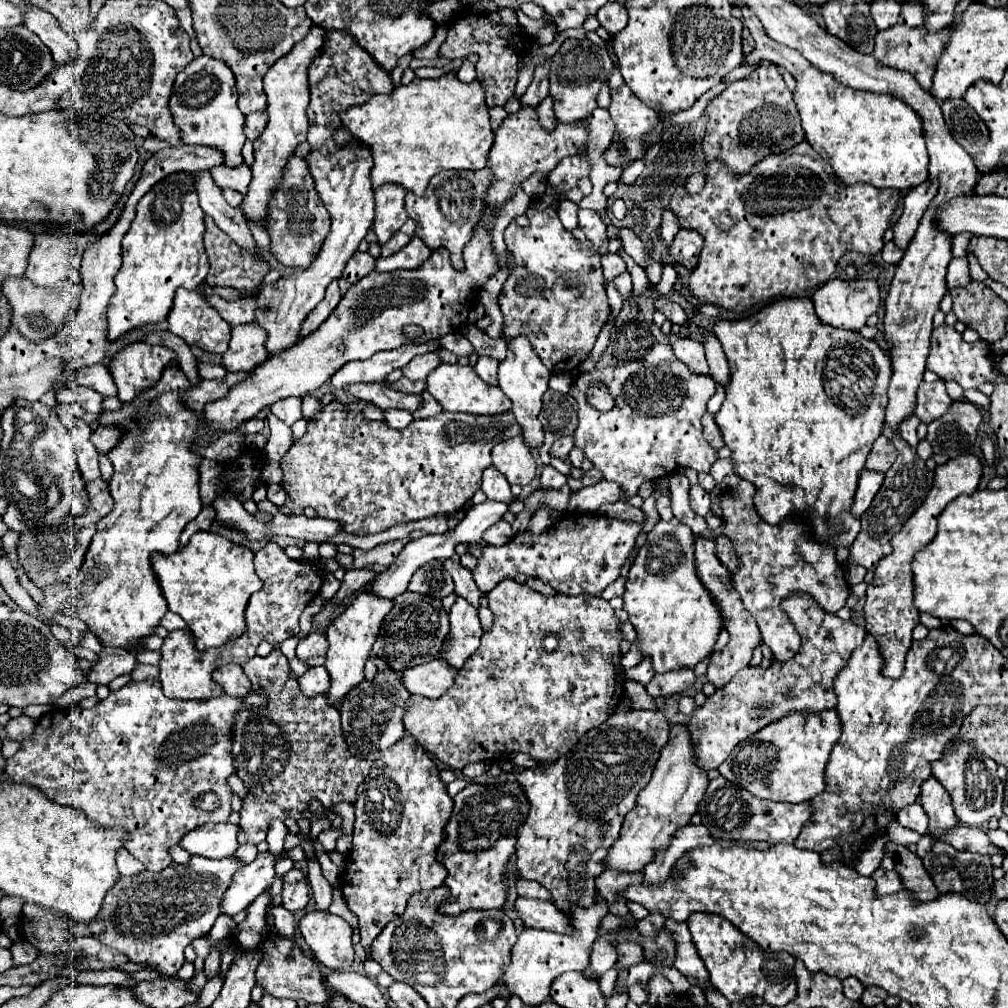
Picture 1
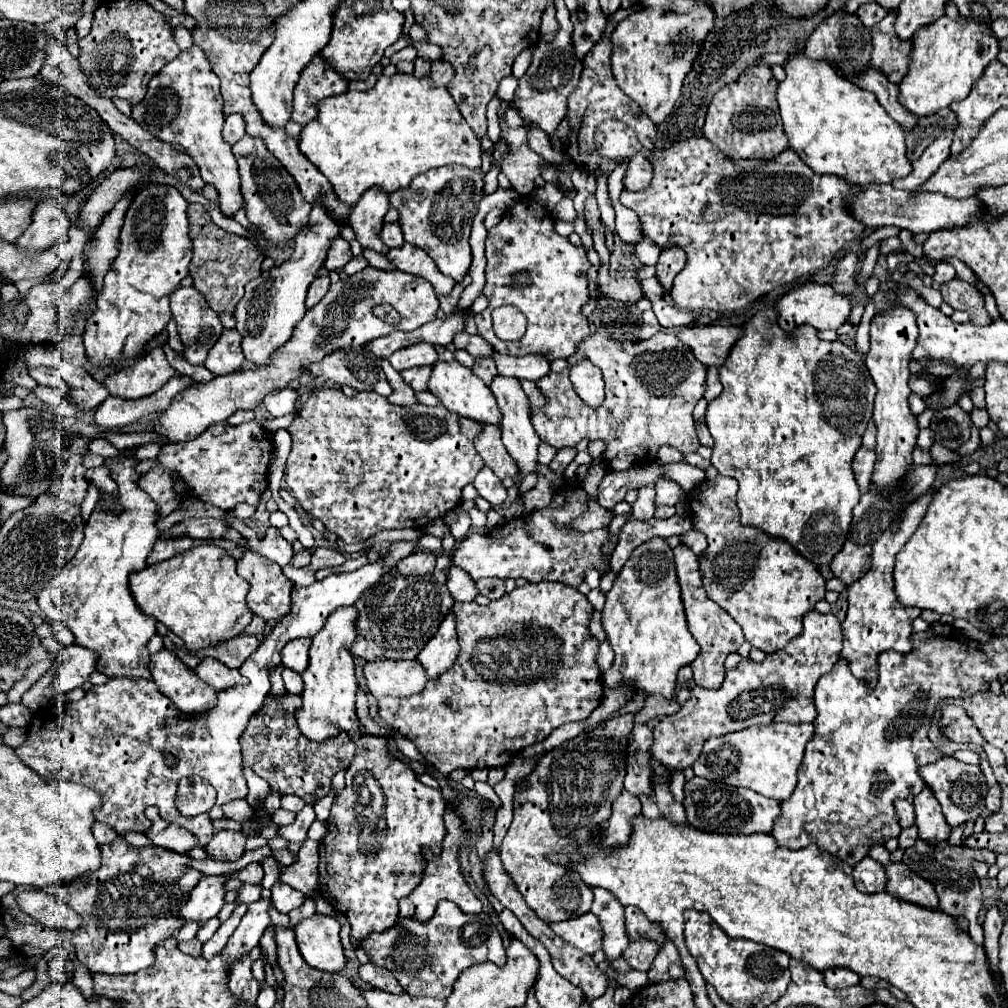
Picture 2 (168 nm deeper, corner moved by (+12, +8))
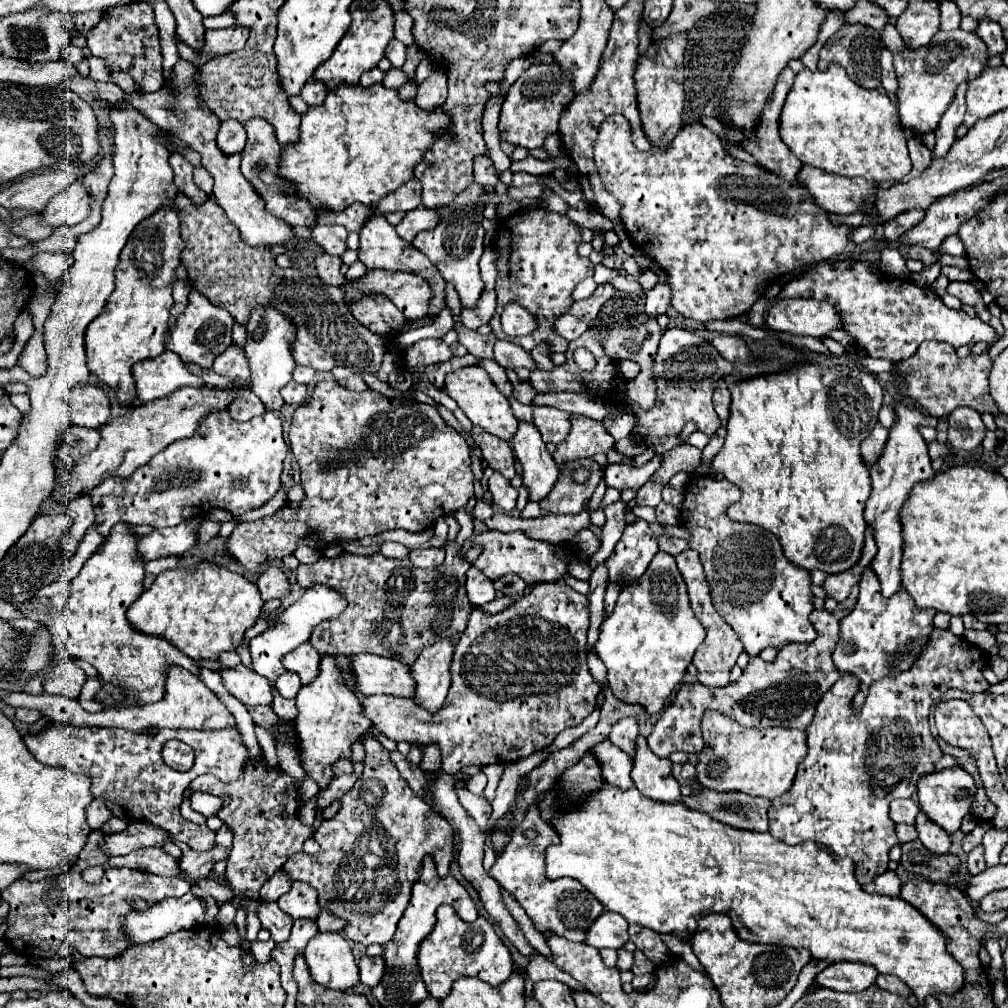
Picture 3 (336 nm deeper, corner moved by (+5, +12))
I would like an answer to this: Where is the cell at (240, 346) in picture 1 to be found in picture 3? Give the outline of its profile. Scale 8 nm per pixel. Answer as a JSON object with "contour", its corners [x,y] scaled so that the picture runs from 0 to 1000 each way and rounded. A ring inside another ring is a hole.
{"contour":[[[230,340],[222,350],[218,350],[210,364],[214,370],[228,374],[234,380],[246,380],[248,378],[248,364],[244,350],[238,342]]]}

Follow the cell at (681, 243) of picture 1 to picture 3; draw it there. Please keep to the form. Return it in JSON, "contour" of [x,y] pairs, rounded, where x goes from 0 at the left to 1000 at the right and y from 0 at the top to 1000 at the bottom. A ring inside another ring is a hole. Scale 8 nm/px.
{"contour":[[[661,275],[659,281],[651,281],[645,289],[641,289],[641,311],[653,314],[663,309],[665,299],[667,299],[667,285]]]}

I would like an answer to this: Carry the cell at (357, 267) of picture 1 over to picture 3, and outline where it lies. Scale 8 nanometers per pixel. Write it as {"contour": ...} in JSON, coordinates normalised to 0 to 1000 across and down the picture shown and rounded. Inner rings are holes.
{"contour":[[[313,223],[310,227],[310,237],[325,251],[325,253],[335,253],[339,255],[343,245],[343,227],[339,223]]]}

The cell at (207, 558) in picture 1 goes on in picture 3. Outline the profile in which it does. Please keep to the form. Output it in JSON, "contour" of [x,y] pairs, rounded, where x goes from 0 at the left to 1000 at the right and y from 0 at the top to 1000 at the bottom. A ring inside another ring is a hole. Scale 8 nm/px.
{"contour":[[[206,555],[188,564],[161,566],[153,578],[129,600],[129,618],[147,630],[161,630],[188,654],[216,654],[220,646],[230,646],[248,624],[262,596],[256,582],[242,570]]]}

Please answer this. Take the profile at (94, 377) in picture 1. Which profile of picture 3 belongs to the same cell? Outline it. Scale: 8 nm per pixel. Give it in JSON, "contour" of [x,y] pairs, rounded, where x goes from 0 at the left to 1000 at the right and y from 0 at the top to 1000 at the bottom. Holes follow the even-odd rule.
{"contour":[[[83,380],[69,388],[67,404],[73,422],[95,426],[103,422],[109,412],[109,394],[101,384]]]}

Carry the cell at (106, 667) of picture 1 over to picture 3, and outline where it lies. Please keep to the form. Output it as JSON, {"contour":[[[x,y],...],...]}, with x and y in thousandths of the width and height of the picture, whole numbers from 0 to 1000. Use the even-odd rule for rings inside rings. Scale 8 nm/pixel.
{"contour":[[[65,652],[62,658],[52,662],[44,674],[44,686],[52,689],[63,689],[69,693],[77,693],[79,684],[85,676],[85,668],[75,660],[73,652]]]}

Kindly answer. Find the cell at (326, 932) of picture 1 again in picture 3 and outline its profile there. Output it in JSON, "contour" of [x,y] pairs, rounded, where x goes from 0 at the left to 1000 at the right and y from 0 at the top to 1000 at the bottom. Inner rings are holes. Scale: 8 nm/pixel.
{"contour":[[[315,924],[306,934],[302,949],[312,973],[321,979],[345,983],[351,975],[355,975],[355,957],[339,926]]]}

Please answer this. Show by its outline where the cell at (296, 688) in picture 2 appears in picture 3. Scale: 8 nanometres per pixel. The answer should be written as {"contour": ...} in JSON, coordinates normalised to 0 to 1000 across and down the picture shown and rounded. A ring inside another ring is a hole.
{"contour":[[[284,666],[282,670],[276,672],[276,676],[272,678],[272,682],[278,686],[280,691],[284,691],[284,693],[292,693],[294,688],[296,688],[296,684],[298,684],[300,680],[298,680],[298,672],[296,672],[294,668]]]}

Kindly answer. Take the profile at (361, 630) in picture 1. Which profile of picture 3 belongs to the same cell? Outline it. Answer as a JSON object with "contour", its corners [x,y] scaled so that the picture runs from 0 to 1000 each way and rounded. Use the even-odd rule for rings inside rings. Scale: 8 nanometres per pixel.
{"contour":[[[319,650],[317,654],[317,668],[315,672],[298,684],[294,689],[294,727],[298,733],[298,757],[302,765],[315,775],[317,781],[323,781],[329,775],[329,757],[337,751],[347,751],[347,739],[369,721],[369,715],[361,709],[361,701],[353,688],[349,688],[343,678],[341,670],[335,662],[335,656],[329,650]]]}

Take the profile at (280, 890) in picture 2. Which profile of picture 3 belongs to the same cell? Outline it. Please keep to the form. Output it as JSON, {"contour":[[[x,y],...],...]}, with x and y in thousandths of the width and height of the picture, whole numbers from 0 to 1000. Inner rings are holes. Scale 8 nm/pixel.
{"contour":[[[292,874],[290,882],[276,892],[276,898],[290,912],[294,912],[294,910],[313,912],[315,906],[317,906],[317,900],[315,900],[315,894],[313,894],[313,884],[300,874]]]}

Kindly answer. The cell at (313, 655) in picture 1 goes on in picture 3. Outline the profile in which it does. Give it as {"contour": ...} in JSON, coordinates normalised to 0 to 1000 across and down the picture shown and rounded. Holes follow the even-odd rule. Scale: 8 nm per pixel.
{"contour":[[[308,636],[296,640],[292,646],[288,646],[286,650],[282,650],[282,662],[286,666],[292,666],[298,670],[300,680],[312,676],[312,672],[315,670],[315,660],[317,660],[317,648],[310,642]]]}

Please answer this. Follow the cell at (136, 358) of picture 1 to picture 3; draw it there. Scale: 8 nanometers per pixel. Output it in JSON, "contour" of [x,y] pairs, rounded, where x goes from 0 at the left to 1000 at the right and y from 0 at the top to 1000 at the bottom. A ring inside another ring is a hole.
{"contour":[[[163,348],[157,354],[139,358],[131,364],[131,374],[135,378],[135,394],[139,398],[151,398],[173,390],[175,386],[188,382],[200,384],[202,378],[198,372],[190,372],[179,354],[171,348]]]}

